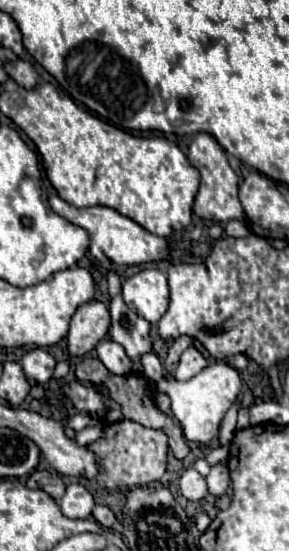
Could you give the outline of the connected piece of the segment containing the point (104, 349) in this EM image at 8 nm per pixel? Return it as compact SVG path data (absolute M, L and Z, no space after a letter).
M102 339L98 345L96 345L96 353L98 353L98 359L106 365L108 371L116 373L116 375L124 375L124 371L132 371L132 361L130 357L126 355L124 347L118 345L116 341L112 339Z

